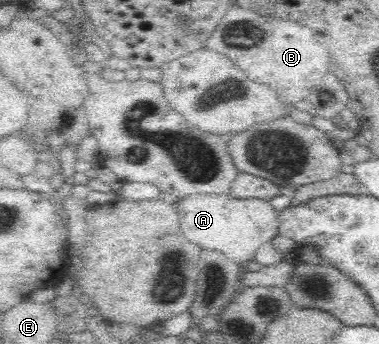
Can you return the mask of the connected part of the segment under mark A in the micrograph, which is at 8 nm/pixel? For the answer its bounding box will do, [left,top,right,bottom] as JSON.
[178,194,279,265]

